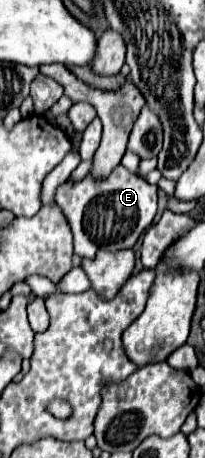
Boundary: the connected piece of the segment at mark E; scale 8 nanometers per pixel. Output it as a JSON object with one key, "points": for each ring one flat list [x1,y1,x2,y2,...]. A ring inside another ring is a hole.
{"points":[[118,165,106,181,94,181,90,175,78,183,62,183,56,191,56,203,64,211,68,225,74,235,74,253,80,257,94,257,96,249,110,249,110,251,120,251,120,249,132,249,142,231,154,221,156,215,156,205,158,205,158,187,150,185,146,179,142,179,138,173,130,173,122,165]]}

